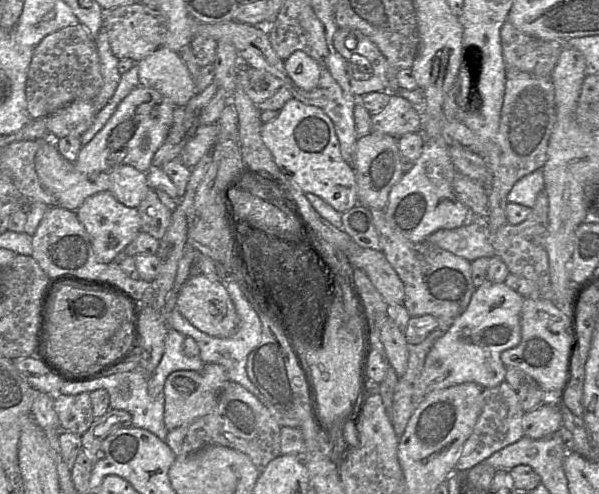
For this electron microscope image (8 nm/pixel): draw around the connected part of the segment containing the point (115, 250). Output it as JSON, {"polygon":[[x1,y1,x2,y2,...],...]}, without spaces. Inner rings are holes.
{"polygon":[[109,190,88,197,75,212,89,235,96,259,101,263,111,263,141,232,137,209,121,204]]}

